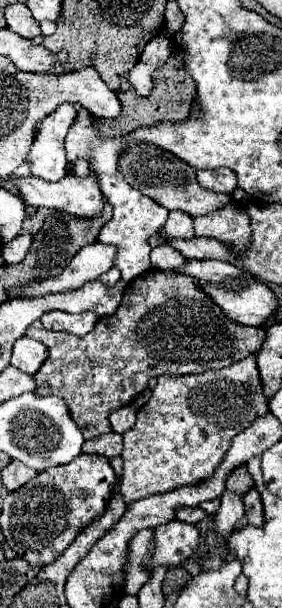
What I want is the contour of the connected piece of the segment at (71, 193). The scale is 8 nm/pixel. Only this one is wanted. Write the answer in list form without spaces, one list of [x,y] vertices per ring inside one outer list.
[[[70,173],[62,181],[56,181],[56,183],[50,183],[50,181],[38,179],[38,177],[20,177],[18,189],[28,205],[36,205],[38,209],[50,207],[50,209],[66,211],[66,213],[70,213],[74,217],[82,217],[82,219],[98,217],[102,213],[102,207],[104,207],[104,199],[102,199],[102,193],[100,193],[100,187],[98,187],[94,175],[78,177],[78,175]]]

